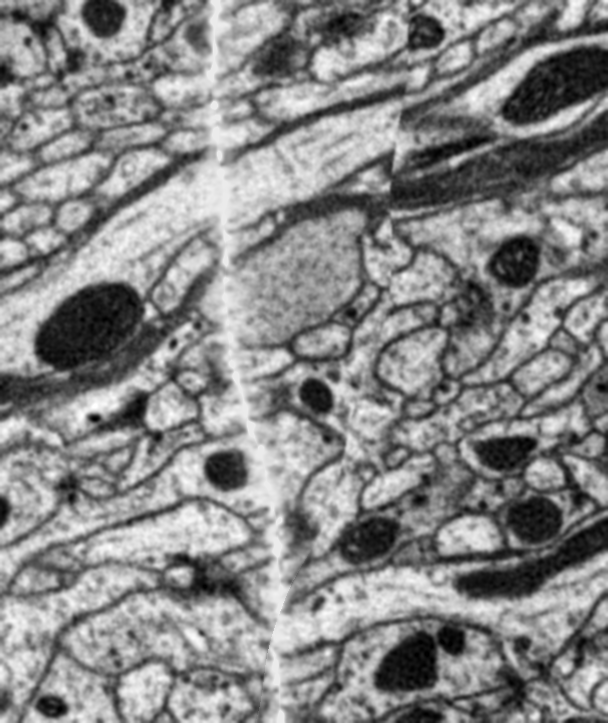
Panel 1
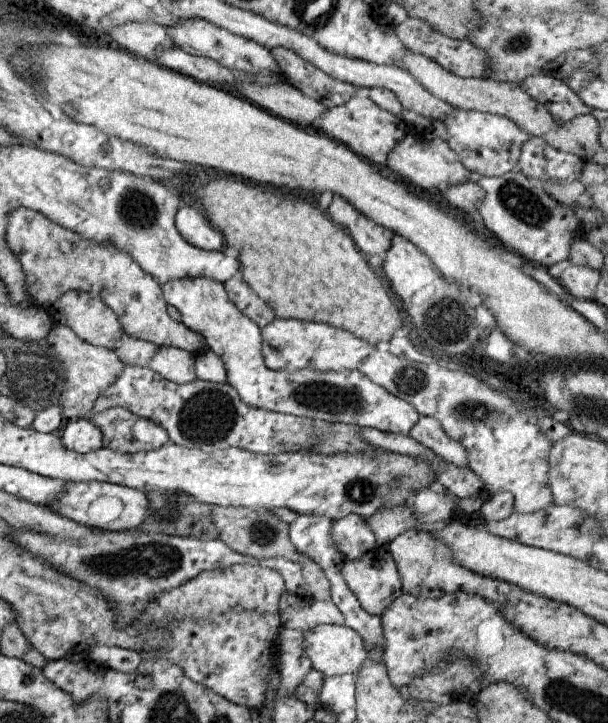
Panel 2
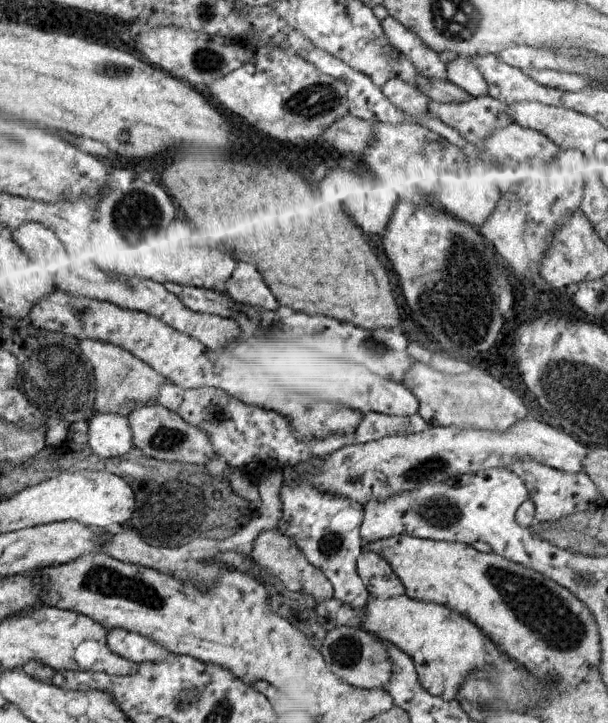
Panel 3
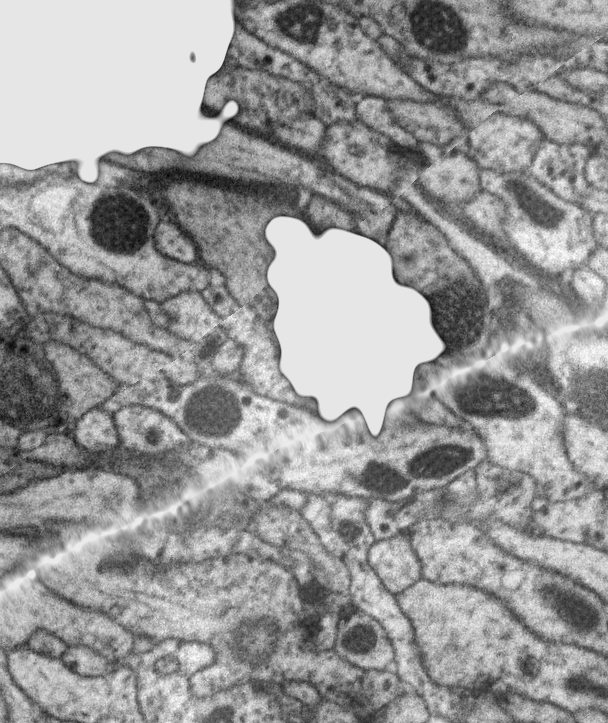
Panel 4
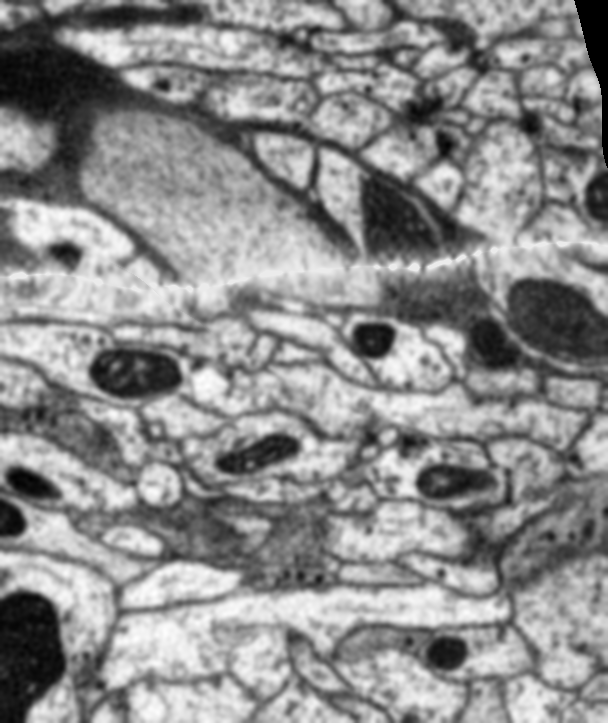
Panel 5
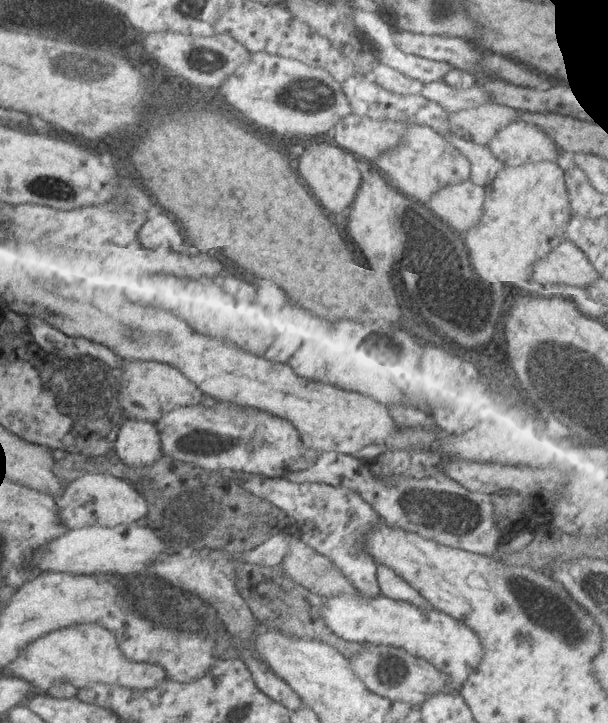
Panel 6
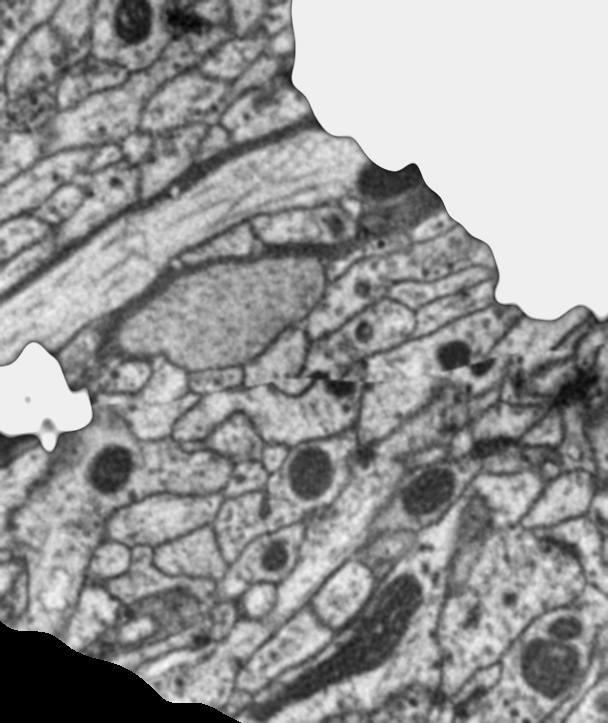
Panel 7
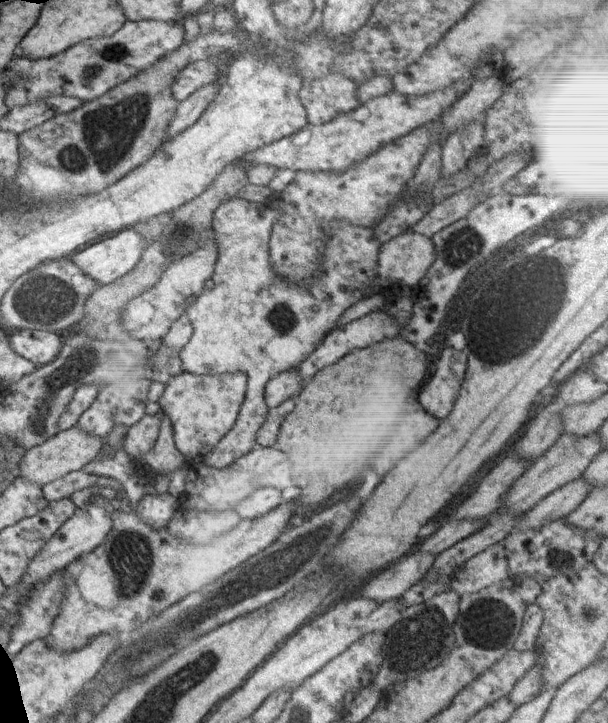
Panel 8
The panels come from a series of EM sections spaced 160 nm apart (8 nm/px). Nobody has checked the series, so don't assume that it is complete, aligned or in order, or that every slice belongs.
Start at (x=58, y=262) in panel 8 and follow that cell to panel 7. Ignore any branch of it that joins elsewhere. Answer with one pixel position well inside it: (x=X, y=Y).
(x=296, y=642)

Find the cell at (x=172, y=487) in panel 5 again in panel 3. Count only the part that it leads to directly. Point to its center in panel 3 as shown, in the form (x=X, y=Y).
(x=110, y=435)

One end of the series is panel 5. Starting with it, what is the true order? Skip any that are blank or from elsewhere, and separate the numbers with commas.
5, 6, 3, 4, 2, 7, 1, 8

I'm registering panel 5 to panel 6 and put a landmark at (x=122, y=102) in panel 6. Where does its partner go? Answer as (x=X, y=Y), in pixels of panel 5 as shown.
(x=77, y=142)

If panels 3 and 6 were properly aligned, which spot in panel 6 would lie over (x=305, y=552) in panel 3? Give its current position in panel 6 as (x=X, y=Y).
(x=323, y=558)

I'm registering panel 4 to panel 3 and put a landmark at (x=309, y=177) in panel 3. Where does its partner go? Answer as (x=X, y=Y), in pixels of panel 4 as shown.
(x=295, y=188)

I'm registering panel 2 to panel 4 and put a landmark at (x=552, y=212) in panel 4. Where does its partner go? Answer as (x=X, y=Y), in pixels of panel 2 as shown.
(x=549, y=217)

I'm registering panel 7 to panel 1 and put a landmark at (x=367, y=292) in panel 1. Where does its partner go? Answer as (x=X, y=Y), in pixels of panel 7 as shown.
(x=204, y=379)

